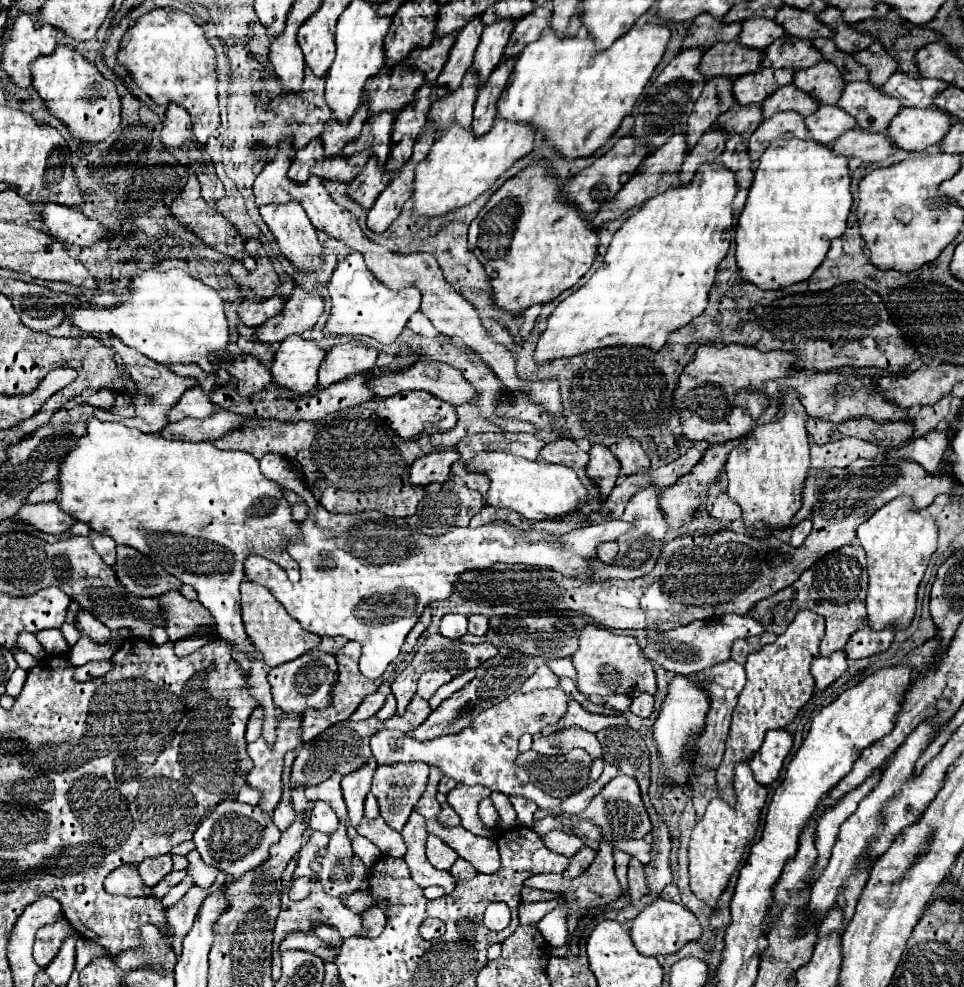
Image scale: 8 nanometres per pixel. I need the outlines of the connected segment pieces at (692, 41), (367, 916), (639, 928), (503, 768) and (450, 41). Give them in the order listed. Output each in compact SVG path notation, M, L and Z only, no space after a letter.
M708 13L698 15L690 27L688 27L688 35L682 43L682 47L704 47L710 49L714 43L718 41L738 41L742 31L742 23L722 23L718 19L714 19Z
M376 905L372 909L368 909L362 915L362 919L364 919L364 935L366 937L376 937L386 927L386 915Z
M658 897L650 905L646 905L630 923L632 923L630 925L630 935L632 935L632 941L634 941L636 949L642 955L648 955L648 957L674 953L684 943L688 943L692 939L698 939L700 931L702 931L698 919L694 917L694 913L690 909L686 909L684 905L674 903L670 899L664 899L664 897Z
M538 689L538 691L530 691L530 693L512 693L508 695L504 701L492 705L490 709L482 711L470 727L466 727L464 731L460 731L460 735L444 735L444 739L432 739L432 741L416 741L408 735L404 735L402 731L378 731L372 739L370 739L370 747L372 747L372 755L376 759L378 765L394 765L400 761L424 761L428 765L438 767L446 777L454 779L456 783L462 785L486 785L492 791L502 791L506 795L522 795L530 801L534 801L540 809L552 811L552 815L556 819L562 821L562 825L566 829L570 829L576 837L580 839L592 839L592 841L600 841L604 835L600 831L598 825L594 825L590 819L574 819L572 823L568 823L568 819L572 819L566 811L562 811L562 799L552 797L548 793L544 793L542 789L534 787L528 779L528 773L524 771L522 765L516 763L518 757L518 739L524 733L536 735L540 733L546 725L556 725L566 709L568 709L568 701L570 697L562 691L562 689Z
M458 31L434 39L428 47L414 49L410 53L410 57L408 57L408 63L416 65L416 67L422 67L422 71L428 75L426 81L436 83L436 77L442 71L442 67L444 67L444 63L448 59L448 51L454 45L456 37L458 37Z

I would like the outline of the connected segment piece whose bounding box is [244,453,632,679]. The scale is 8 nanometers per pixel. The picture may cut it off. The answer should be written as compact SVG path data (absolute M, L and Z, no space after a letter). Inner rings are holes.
M266 453L260 459L262 473L280 487L300 493L310 507L310 517L302 521L302 541L292 539L288 553L300 565L300 581L290 583L286 571L260 555L244 561L246 579L266 587L284 609L310 633L320 637L348 637L362 645L359 670L368 679L380 679L386 667L398 657L400 647L418 623L424 607L450 597L456 575L468 569L488 569L492 563L524 563L550 567L568 577L592 577L588 559L596 557L596 545L614 541L632 529L626 521L606 521L574 529L560 537L566 549L552 549L548 543L528 543L522 535L504 527L482 525L478 529L460 527L440 537L412 533L400 517L386 517L380 511L356 515L332 515L316 503L314 495L280 455ZM328 533L340 533L332 537Z

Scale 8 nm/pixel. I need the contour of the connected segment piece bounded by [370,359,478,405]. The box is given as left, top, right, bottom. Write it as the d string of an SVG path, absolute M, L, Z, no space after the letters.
M422 359L420 363L404 369L404 371L396 371L396 373L384 373L376 379L370 379L370 387L372 387L372 393L376 397L388 397L388 395L396 395L400 391L412 391L412 389L422 389L422 391L428 391L436 397L440 397L442 401L448 401L452 405L464 405L464 403L470 403L476 399L476 389L464 379L464 375L452 367L452 365L446 365L446 363L438 363L438 361L430 361L430 359Z

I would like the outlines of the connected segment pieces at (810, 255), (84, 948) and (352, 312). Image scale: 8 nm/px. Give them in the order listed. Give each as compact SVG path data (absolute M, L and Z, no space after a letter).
M792 133L774 139L760 157L746 205L736 227L736 263L742 279L756 283L760 289L780 289L808 279L824 261L832 239L844 235L852 209L850 169L844 155L836 155L818 141L804 141Z
M79 937L76 942L75 970L81 971L92 959L105 956L107 951L98 943Z
M350 251L344 261L340 261L328 281L328 293L332 299L332 313L326 321L324 333L340 335L368 335L380 343L392 343L402 329L406 327L412 313L420 309L420 291L414 285L408 285L400 291L394 291L380 283L364 263L364 257L358 251Z

